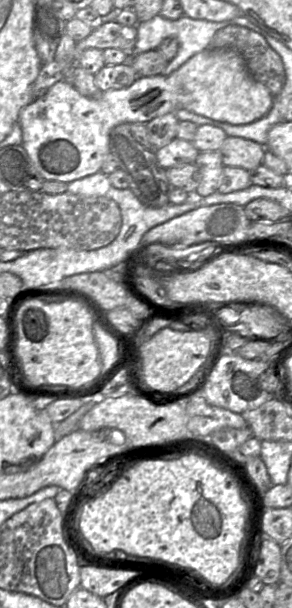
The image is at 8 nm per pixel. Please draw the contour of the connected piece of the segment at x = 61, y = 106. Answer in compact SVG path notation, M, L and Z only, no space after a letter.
M207 48L193 55L168 76L159 74L138 77L131 86L104 91L99 98L85 97L69 80L61 80L24 107L19 114L18 122L22 128L22 146L43 178L70 183L101 170L105 157L110 152L110 132L119 124L147 123L155 117L185 109L216 121L243 125L265 116L272 108L273 100L269 89L252 76L240 52L233 48Z

